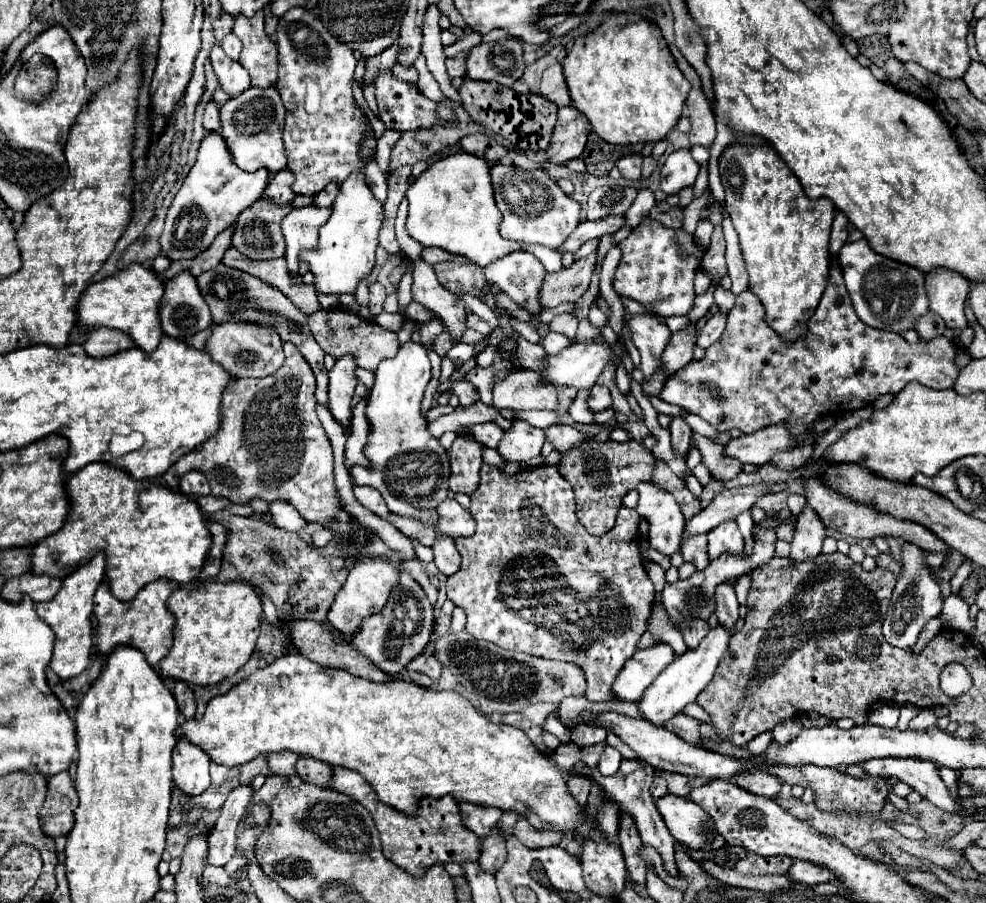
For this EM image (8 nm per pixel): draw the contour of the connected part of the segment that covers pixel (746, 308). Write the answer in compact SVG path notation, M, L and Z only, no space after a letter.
M831 265L829 285L823 293L823 299L813 319L809 319L809 335L805 339L795 341L793 347L781 347L781 339L773 335L773 329L761 323L761 303L753 299L751 291L743 291L741 295L737 295L735 307L729 313L723 337L707 349L705 359L693 359L681 371L669 377L669 381L665 381L661 399L699 415L701 419L711 423L719 433L729 429L753 433L767 425L785 423L795 439L805 439L805 431L809 431L809 425L817 421L817 417L869 407L879 395L897 395L909 381L919 381L931 389L949 389L955 383L957 375L959 369L955 365L955 347L949 339L937 337L929 343L919 341L913 347L897 333L873 329L859 321L849 299L849 293L845 289L841 269L837 265Z

